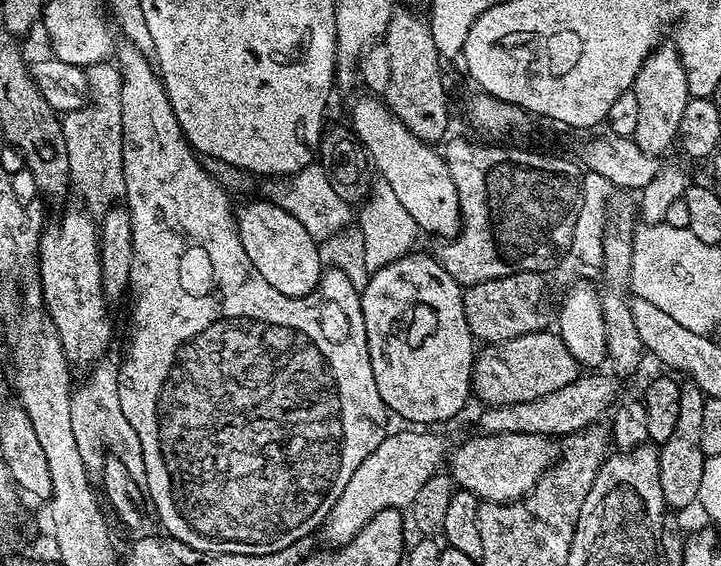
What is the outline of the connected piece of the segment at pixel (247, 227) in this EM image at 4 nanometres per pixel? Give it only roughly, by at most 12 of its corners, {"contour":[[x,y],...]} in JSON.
{"contour":[[265,198],[239,209],[246,258],[287,296],[309,296],[318,241]]}

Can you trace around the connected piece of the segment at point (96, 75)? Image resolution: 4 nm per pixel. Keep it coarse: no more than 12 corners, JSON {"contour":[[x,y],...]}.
{"contour":[[87,65],[90,102],[62,116],[71,187],[103,214],[124,194],[123,82]]}

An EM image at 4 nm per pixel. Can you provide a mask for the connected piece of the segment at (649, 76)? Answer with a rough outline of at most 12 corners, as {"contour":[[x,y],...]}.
{"contour":[[671,43],[652,49],[631,86],[631,139],[663,157],[690,99]]}

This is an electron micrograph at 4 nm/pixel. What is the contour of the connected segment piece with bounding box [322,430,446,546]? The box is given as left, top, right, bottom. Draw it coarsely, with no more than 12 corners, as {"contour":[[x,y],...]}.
{"contour":[[432,430],[384,437],[322,525],[343,546],[445,463]]}

